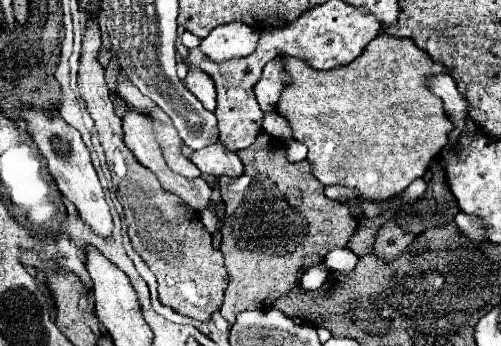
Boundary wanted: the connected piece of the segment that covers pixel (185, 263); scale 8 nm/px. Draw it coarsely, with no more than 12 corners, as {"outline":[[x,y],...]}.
{"outline":[[87,16],[77,88],[135,252],[161,304],[209,320],[227,286],[197,210],[123,142],[101,28]]}

